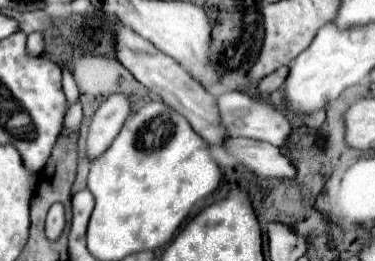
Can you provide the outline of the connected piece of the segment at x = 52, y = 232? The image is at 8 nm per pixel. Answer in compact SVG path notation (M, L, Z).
M53 204L47 212L45 221L45 232L49 238L59 238L59 234L63 232L65 226L65 212L61 204Z

